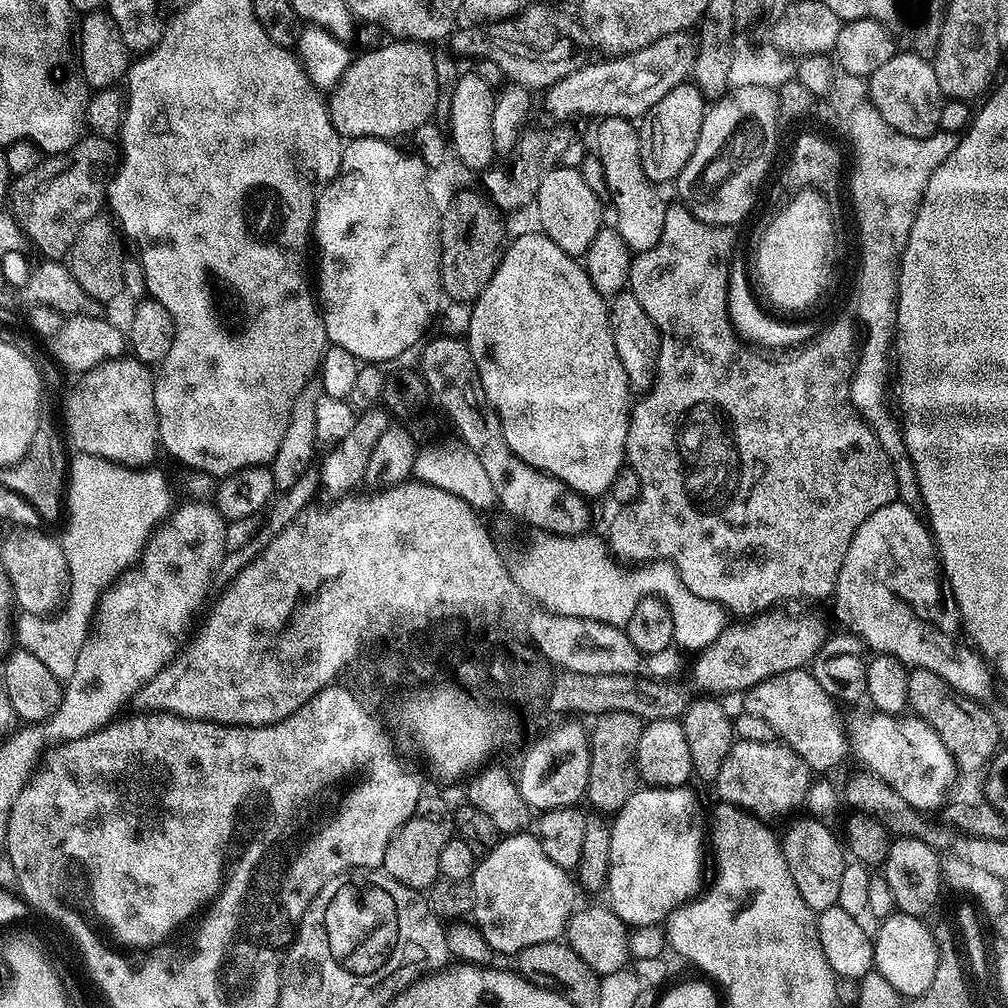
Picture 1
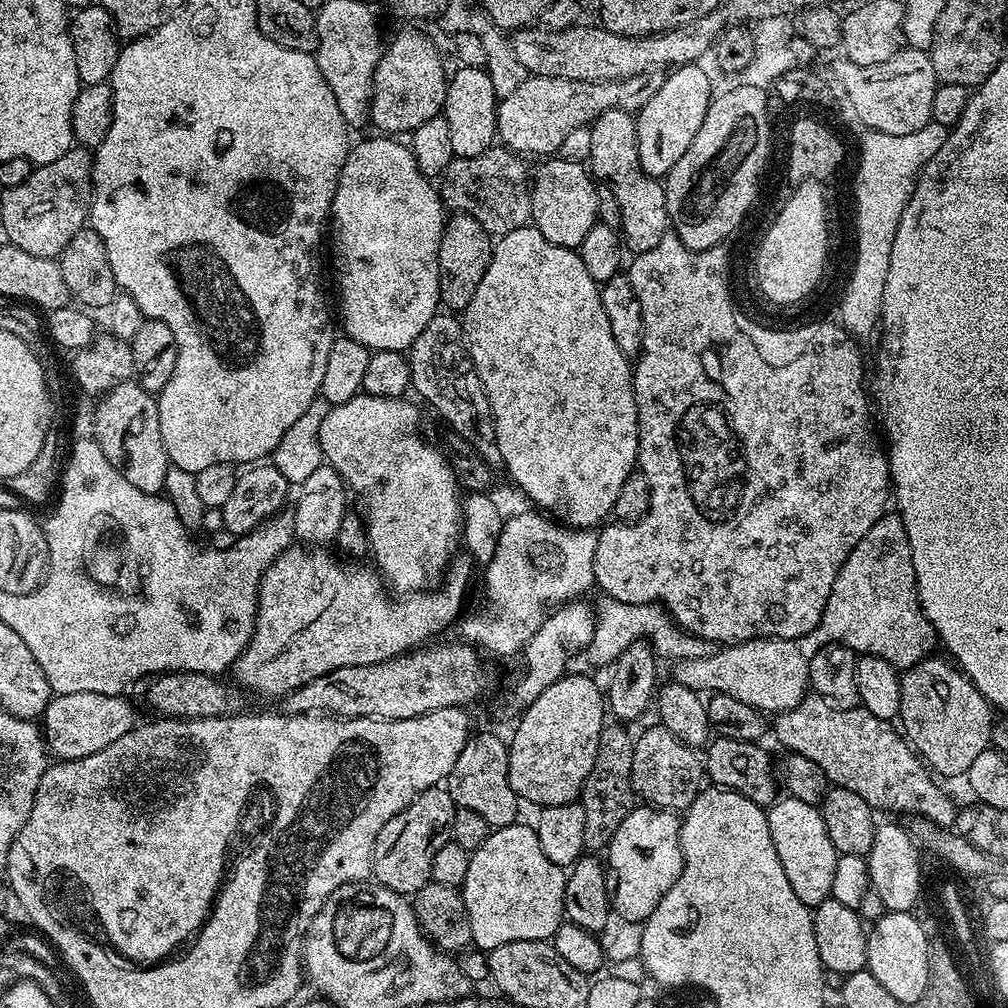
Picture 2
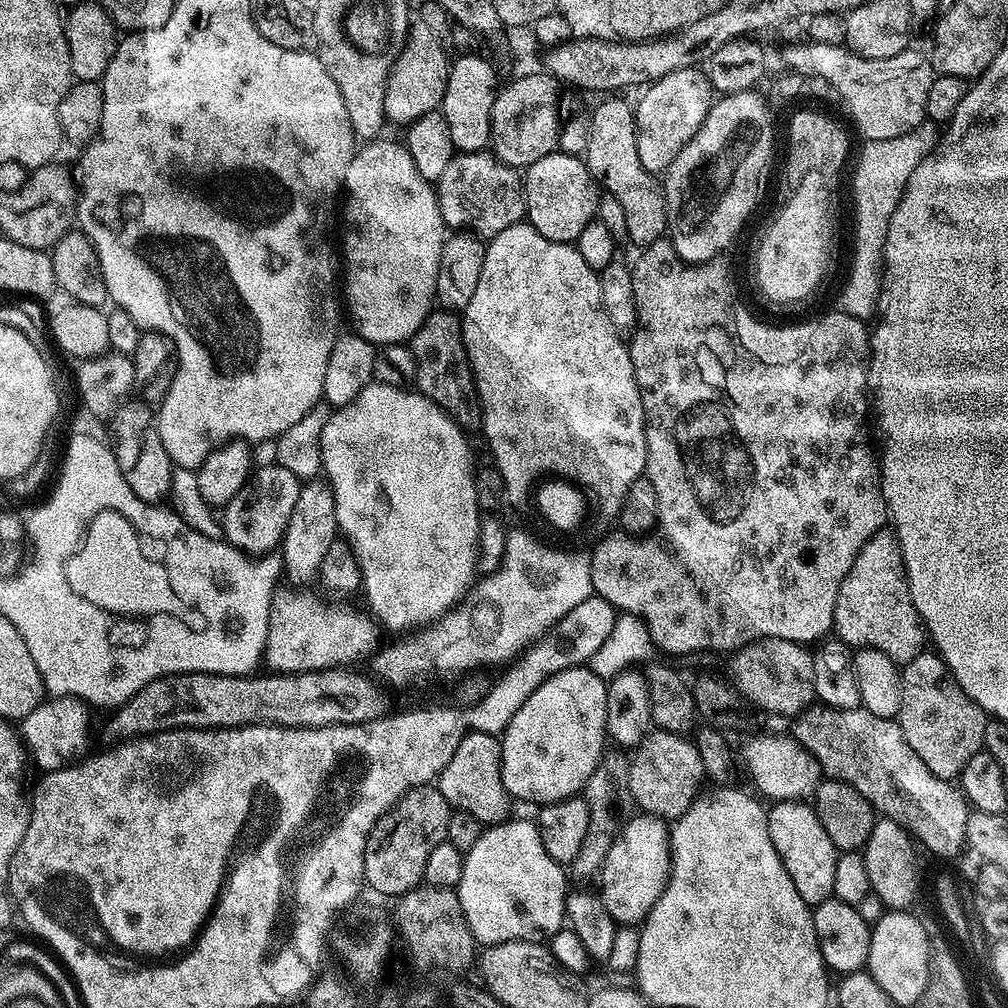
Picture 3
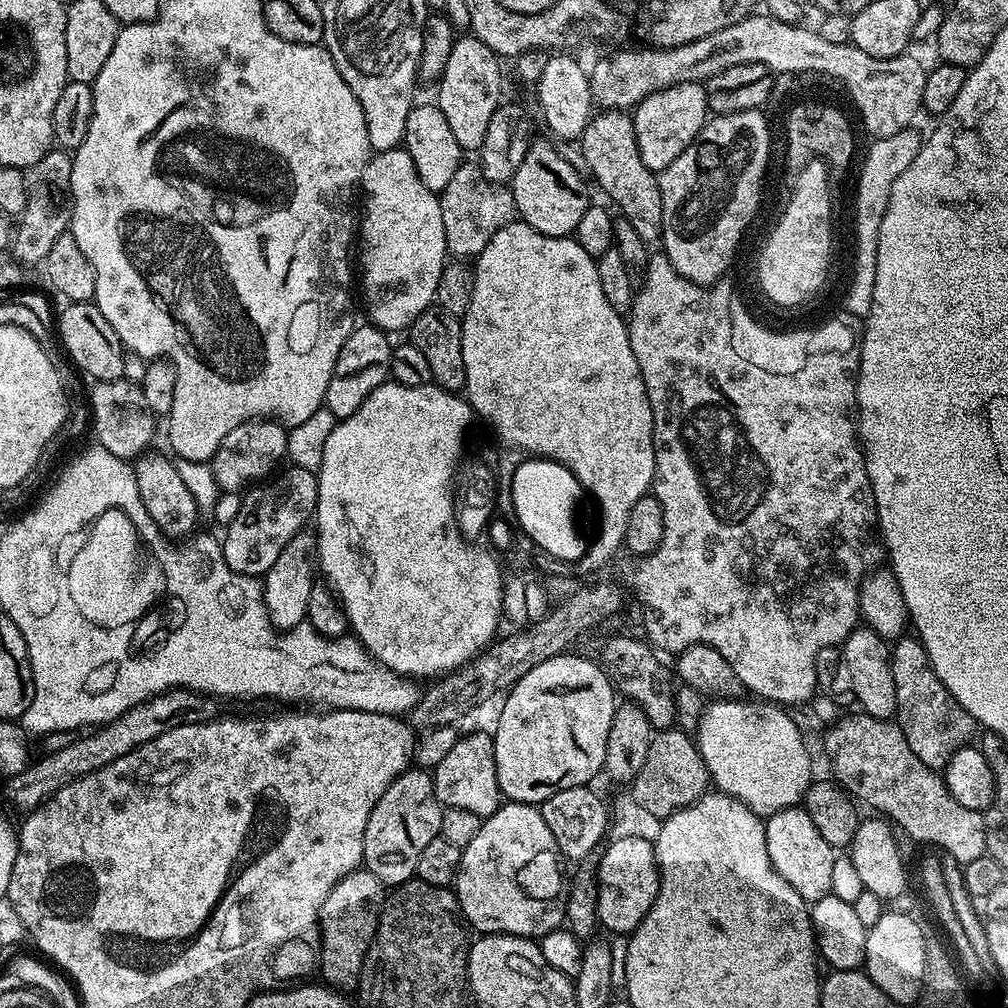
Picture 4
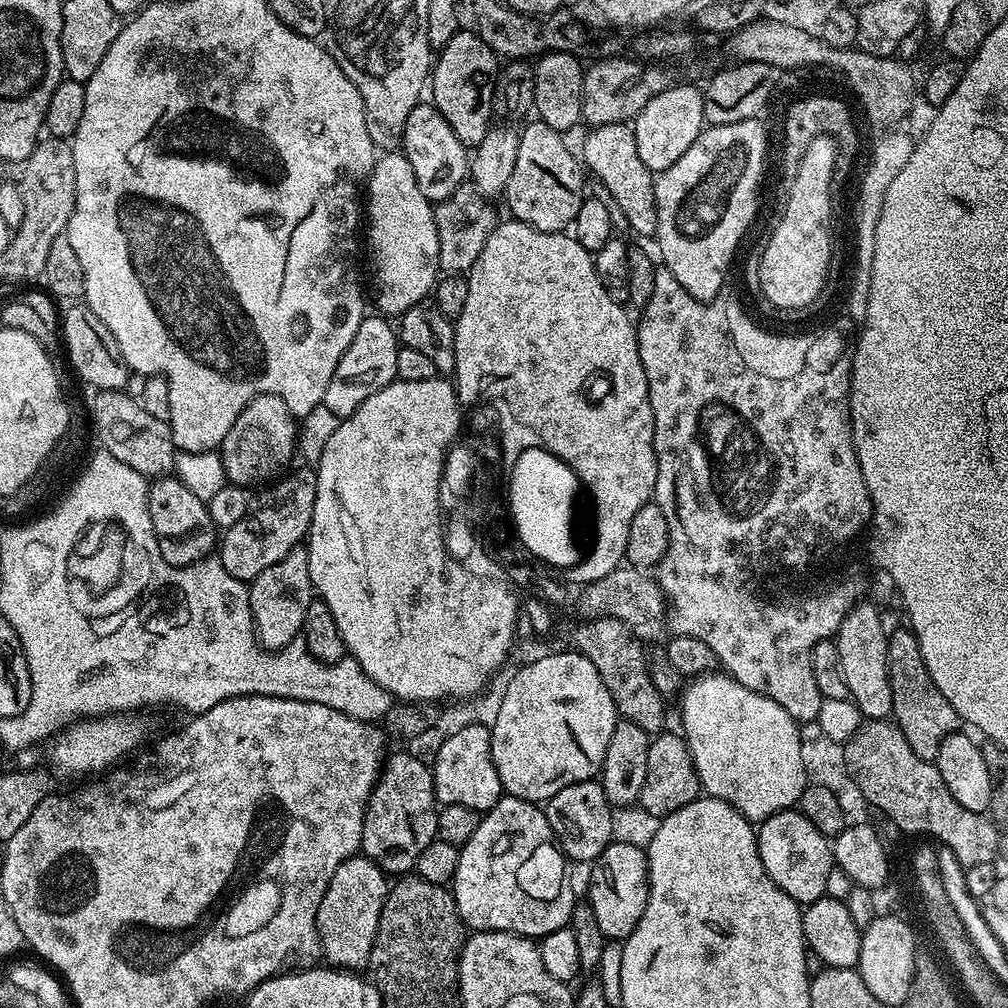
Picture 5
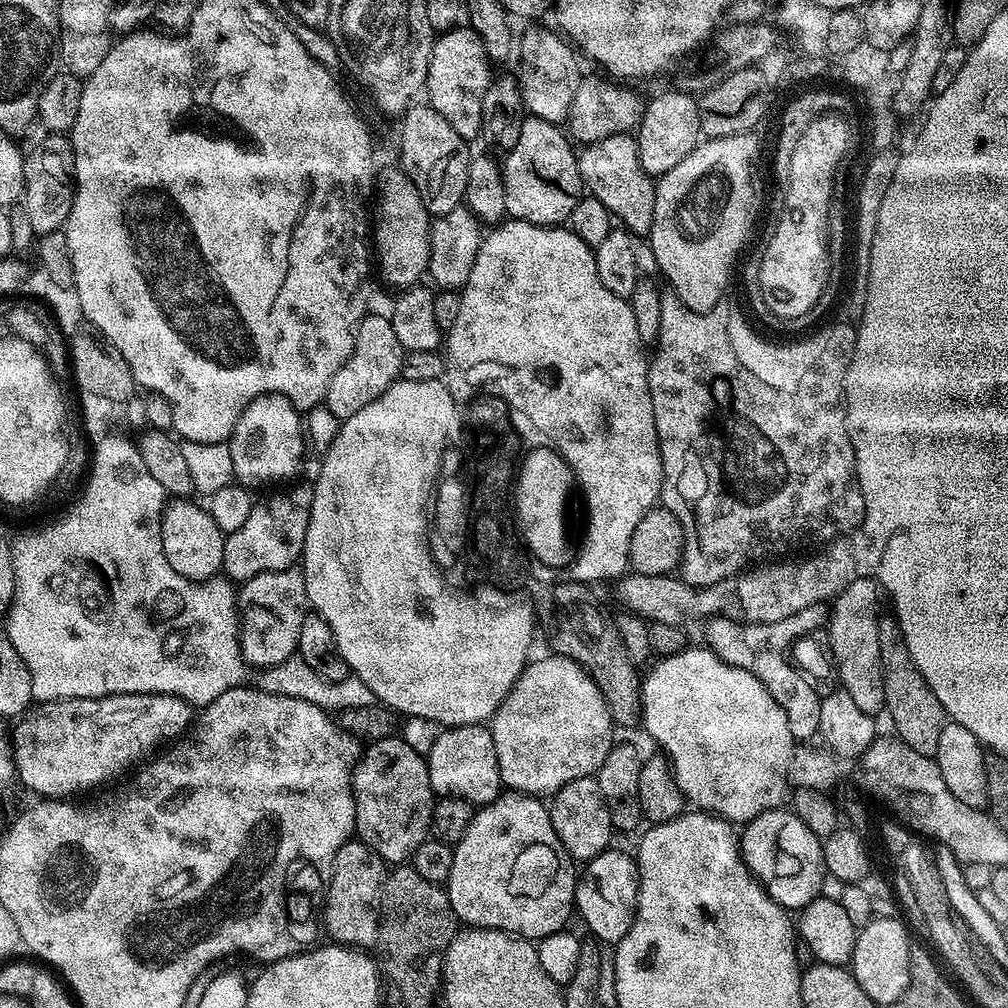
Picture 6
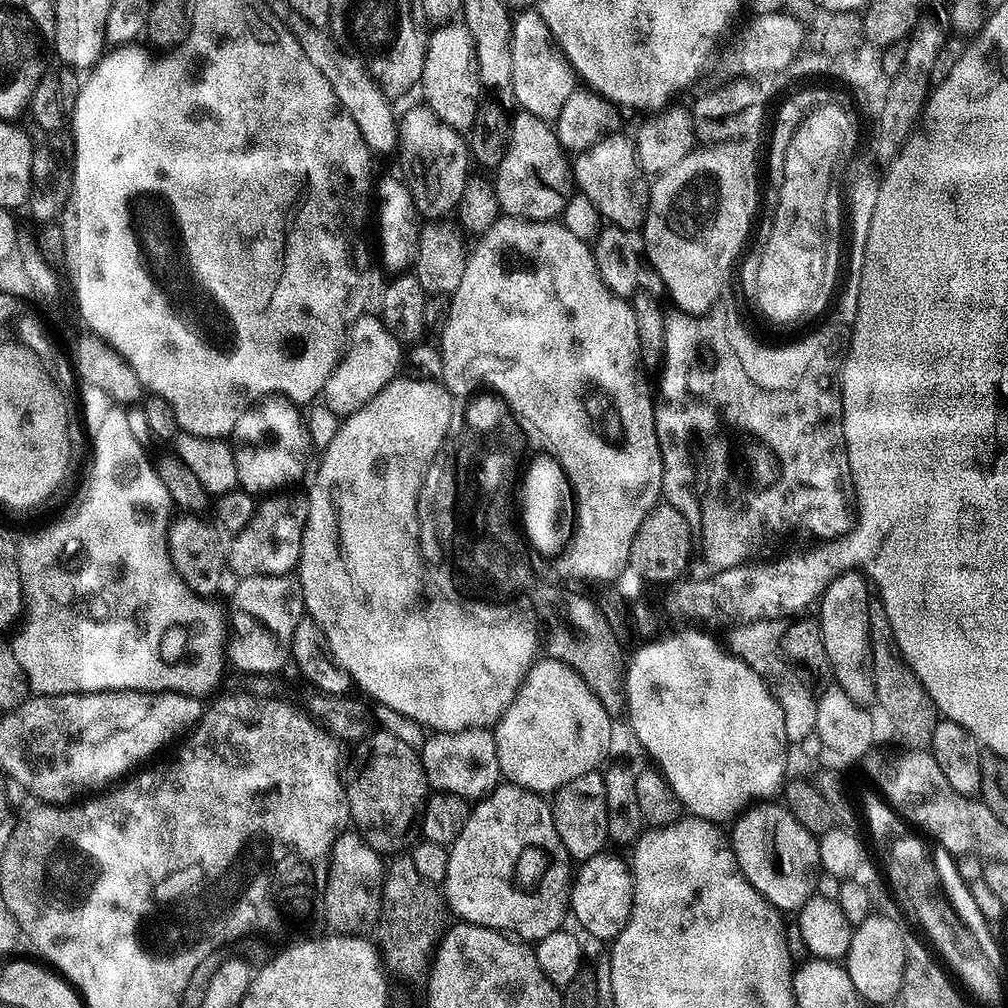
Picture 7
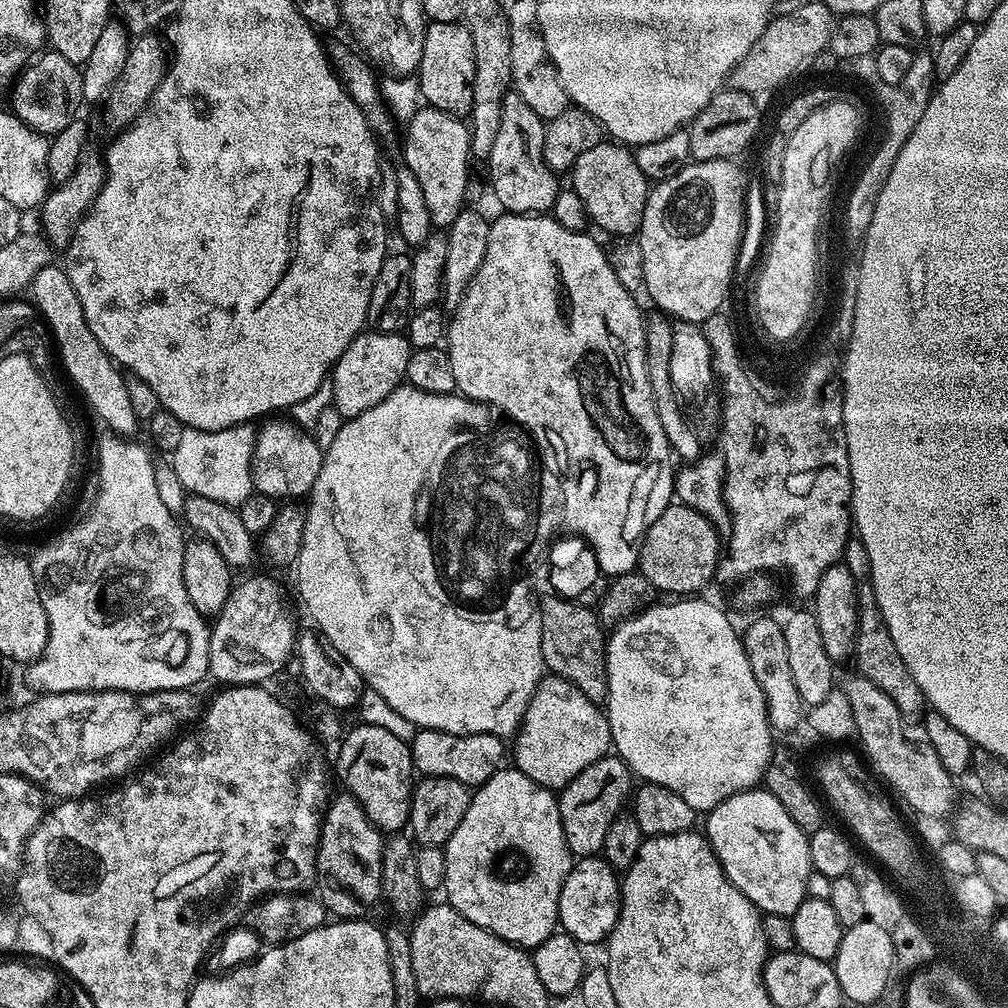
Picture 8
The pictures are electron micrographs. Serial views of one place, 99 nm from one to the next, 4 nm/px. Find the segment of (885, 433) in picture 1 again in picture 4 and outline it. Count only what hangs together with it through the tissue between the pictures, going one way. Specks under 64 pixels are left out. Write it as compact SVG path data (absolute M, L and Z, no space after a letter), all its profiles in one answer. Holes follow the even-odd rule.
M914 126L911 132L900 133L876 144L872 149L871 159L868 159L867 168L864 169L864 177L860 182L859 206L860 206L860 255L859 267L856 271L856 284L852 284L852 296L848 296L848 304L852 304L854 312L868 312L874 302L874 274L878 262L878 230L882 227L882 214L886 214L890 194L894 190L894 182L898 182L898 174L918 158L918 150L924 144L925 137L921 129Z

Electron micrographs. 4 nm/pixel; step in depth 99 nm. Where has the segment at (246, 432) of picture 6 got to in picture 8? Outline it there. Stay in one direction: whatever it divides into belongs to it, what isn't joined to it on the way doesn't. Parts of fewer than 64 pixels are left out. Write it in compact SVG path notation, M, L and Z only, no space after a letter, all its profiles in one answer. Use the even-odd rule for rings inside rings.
M276 420L256 433L256 445L252 451L252 487L257 493L273 498L307 497L318 478L324 453L311 434L285 420Z

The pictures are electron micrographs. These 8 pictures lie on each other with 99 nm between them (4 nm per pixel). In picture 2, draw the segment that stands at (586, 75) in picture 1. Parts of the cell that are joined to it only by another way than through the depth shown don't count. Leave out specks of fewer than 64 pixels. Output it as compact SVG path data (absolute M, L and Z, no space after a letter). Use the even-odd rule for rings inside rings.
M656 70L643 72L625 80L595 80L594 82L558 78L557 76L529 75L528 79L522 82L522 86L518 86L518 90L514 90L514 94L503 97L497 103L496 135L499 143L511 152L525 158L531 158L531 156L548 158L559 153L562 142L573 130L589 127L593 120L606 114L606 110L621 108L627 112L635 113L643 104L650 102L650 98L654 98L654 94L658 94L658 86L662 86L663 81L664 76Z

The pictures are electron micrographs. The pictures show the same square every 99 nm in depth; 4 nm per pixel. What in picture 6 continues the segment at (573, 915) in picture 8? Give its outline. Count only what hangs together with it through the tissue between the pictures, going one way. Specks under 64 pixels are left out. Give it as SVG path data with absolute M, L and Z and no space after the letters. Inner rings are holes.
M612 846L583 865L576 881L574 908L597 941L615 946L634 922L636 900L639 896L640 870L637 861L633 857L631 860L626 853L619 852L616 846Z

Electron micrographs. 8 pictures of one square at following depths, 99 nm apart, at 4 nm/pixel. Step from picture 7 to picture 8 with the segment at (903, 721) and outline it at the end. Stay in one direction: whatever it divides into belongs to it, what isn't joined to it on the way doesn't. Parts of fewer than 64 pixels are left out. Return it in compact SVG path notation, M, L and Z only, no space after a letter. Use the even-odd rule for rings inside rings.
M864 582L857 587L856 599L858 601L856 646L854 649L856 672L872 682L874 686L878 686L882 693L894 702L904 718L916 715L919 717L926 708L924 695L918 682L914 682L910 670L906 670L906 662L902 662L902 654L898 654L898 646L894 646L894 638L890 638L890 630L884 625L884 619L880 608L876 605L876 595L871 583Z

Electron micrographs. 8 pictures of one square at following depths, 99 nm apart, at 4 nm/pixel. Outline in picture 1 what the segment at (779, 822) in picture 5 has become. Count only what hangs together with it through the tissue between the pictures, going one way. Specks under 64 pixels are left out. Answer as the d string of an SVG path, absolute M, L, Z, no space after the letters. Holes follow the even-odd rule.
M803 819L794 821L782 832L782 847L786 866L790 866L790 874L794 877L794 886L798 886L798 894L802 894L806 906L810 906L810 910L818 914L838 905L842 870L846 863L846 848L841 837L837 833L835 836L825 821Z

